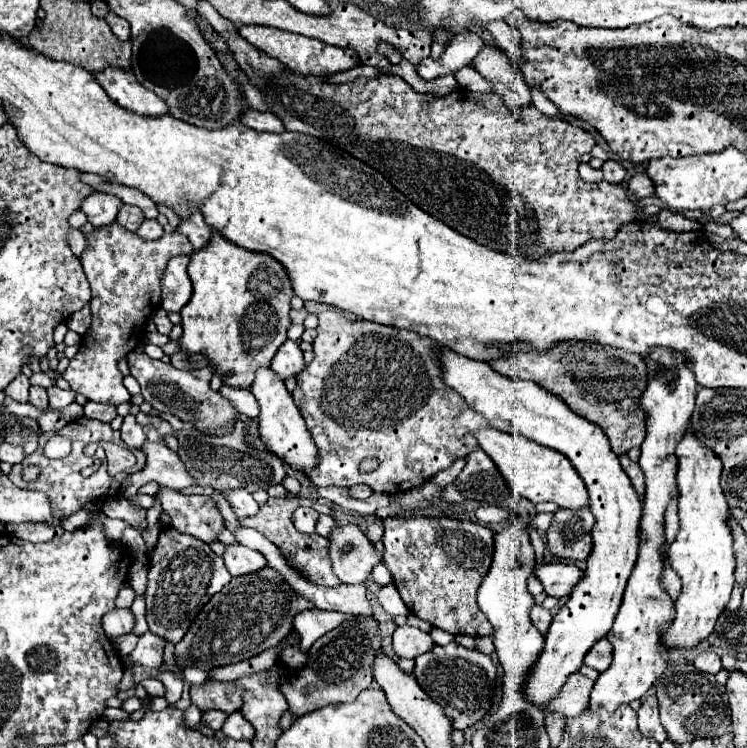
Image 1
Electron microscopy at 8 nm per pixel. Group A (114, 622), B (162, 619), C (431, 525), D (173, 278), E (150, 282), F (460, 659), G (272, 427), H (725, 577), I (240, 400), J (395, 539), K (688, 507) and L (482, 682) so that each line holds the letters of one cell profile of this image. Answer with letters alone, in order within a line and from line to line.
A
B
C J
D
E
F L
G
H K
I

